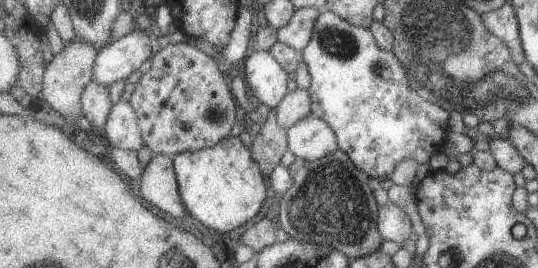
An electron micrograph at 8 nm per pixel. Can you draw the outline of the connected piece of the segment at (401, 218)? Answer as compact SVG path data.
M394 202L380 206L378 227L385 240L396 242L400 248L407 240L416 241L412 218Z

